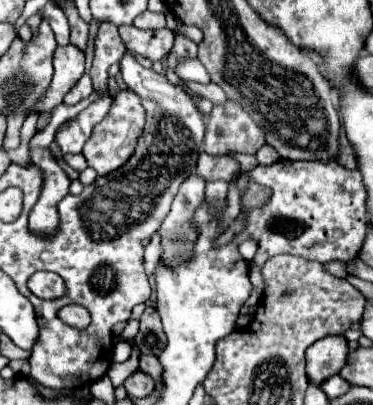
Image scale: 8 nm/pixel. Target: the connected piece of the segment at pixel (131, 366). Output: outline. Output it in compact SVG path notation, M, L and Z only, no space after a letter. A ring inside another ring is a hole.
M133 346L131 356L123 363L112 363L107 374L116 389L124 383L124 380L139 369L139 356L141 352Z

